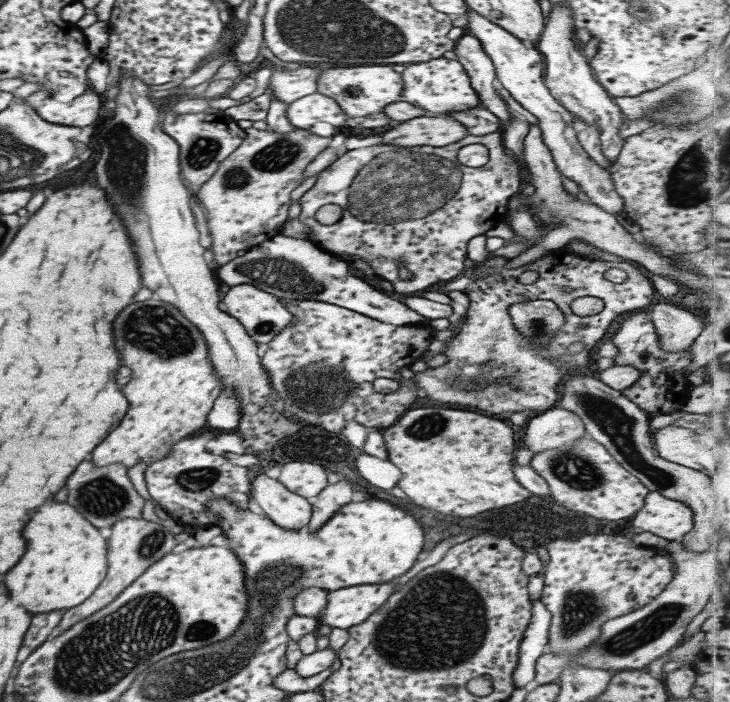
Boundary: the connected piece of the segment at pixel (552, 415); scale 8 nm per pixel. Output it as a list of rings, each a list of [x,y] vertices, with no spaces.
[[[553,406],[527,420],[523,447],[536,456],[537,452],[573,444],[577,437],[585,436],[581,419],[575,413]]]

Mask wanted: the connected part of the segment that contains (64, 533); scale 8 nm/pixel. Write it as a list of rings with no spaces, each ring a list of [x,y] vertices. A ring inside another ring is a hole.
[[[53,502],[25,526],[27,552],[21,562],[5,574],[5,590],[9,598],[29,614],[66,611],[81,605],[97,588],[107,572],[107,542],[87,520],[71,506]]]

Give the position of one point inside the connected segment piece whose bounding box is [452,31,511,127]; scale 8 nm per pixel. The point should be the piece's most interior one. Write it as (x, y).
(477, 65)

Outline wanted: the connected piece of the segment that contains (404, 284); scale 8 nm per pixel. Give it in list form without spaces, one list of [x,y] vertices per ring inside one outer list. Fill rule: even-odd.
[[[500,130],[483,136],[465,135],[461,140],[453,144],[442,147],[430,147],[428,149],[413,149],[411,147],[397,148],[393,144],[385,146],[385,144],[378,144],[375,140],[369,140],[365,146],[349,149],[349,151],[337,157],[337,160],[333,161],[317,174],[317,179],[313,183],[313,186],[304,192],[298,200],[300,212],[296,218],[301,224],[305,224],[309,230],[313,230],[313,238],[315,238],[313,243],[317,244],[323,251],[330,254],[337,254],[337,257],[345,254],[345,256],[359,256],[359,258],[363,258],[365,264],[373,268],[373,273],[377,277],[391,283],[392,290],[402,295],[408,295],[411,292],[423,291],[428,286],[431,286],[431,284],[435,284],[435,282],[448,282],[452,278],[455,278],[455,276],[465,273],[466,270],[463,265],[463,260],[466,258],[465,248],[467,241],[477,236],[477,234],[484,234],[486,230],[493,228],[493,226],[504,220],[509,203],[508,200],[511,198],[511,195],[517,194],[522,184],[521,164],[515,161],[512,155],[505,150],[502,145]],[[471,143],[483,144],[488,150],[488,162],[483,164],[483,166],[479,166],[479,168],[469,168],[455,160],[457,150]],[[323,204],[337,204],[337,206],[340,206],[341,215],[335,223],[322,225],[315,220],[315,211],[320,206],[323,206]],[[397,264],[401,264],[403,268],[406,268],[410,272],[411,278],[405,280],[398,278]]]

